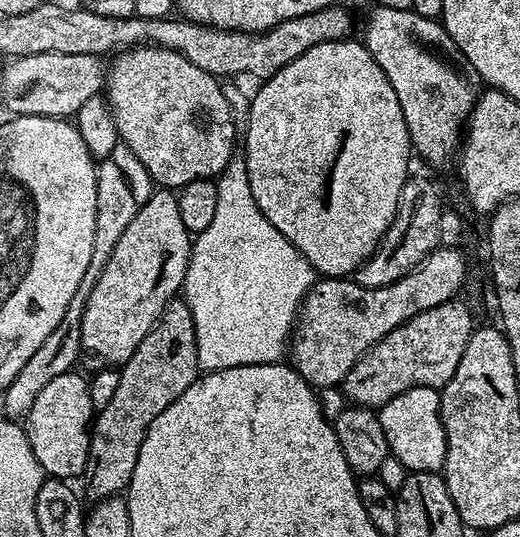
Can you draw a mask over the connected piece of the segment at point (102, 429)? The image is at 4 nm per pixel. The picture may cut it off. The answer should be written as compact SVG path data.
M173 299L168 302L146 339L142 339L138 347L134 347L134 355L130 355L128 362L119 366L119 370L118 387L110 398L110 403L106 403L106 407L102 407L95 414L88 439L88 462L82 481L88 484L88 493L92 499L114 497L127 490L134 475L134 463L138 463L138 451L146 439L150 423L154 423L154 419L158 419L158 415L162 415L162 411L166 411L166 407L170 407L170 403L174 403L174 399L178 399L178 395L182 395L182 391L186 391L186 387L190 387L190 383L194 383L201 376L194 319L184 300Z

